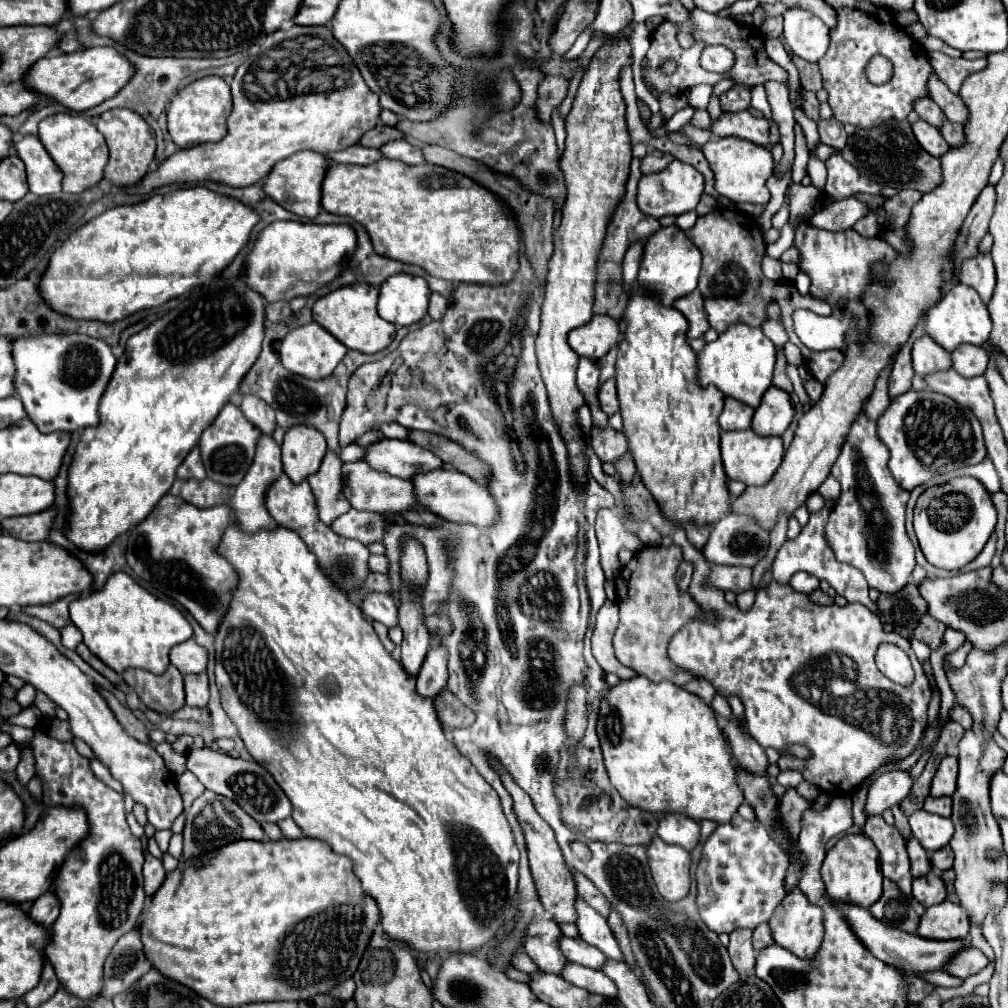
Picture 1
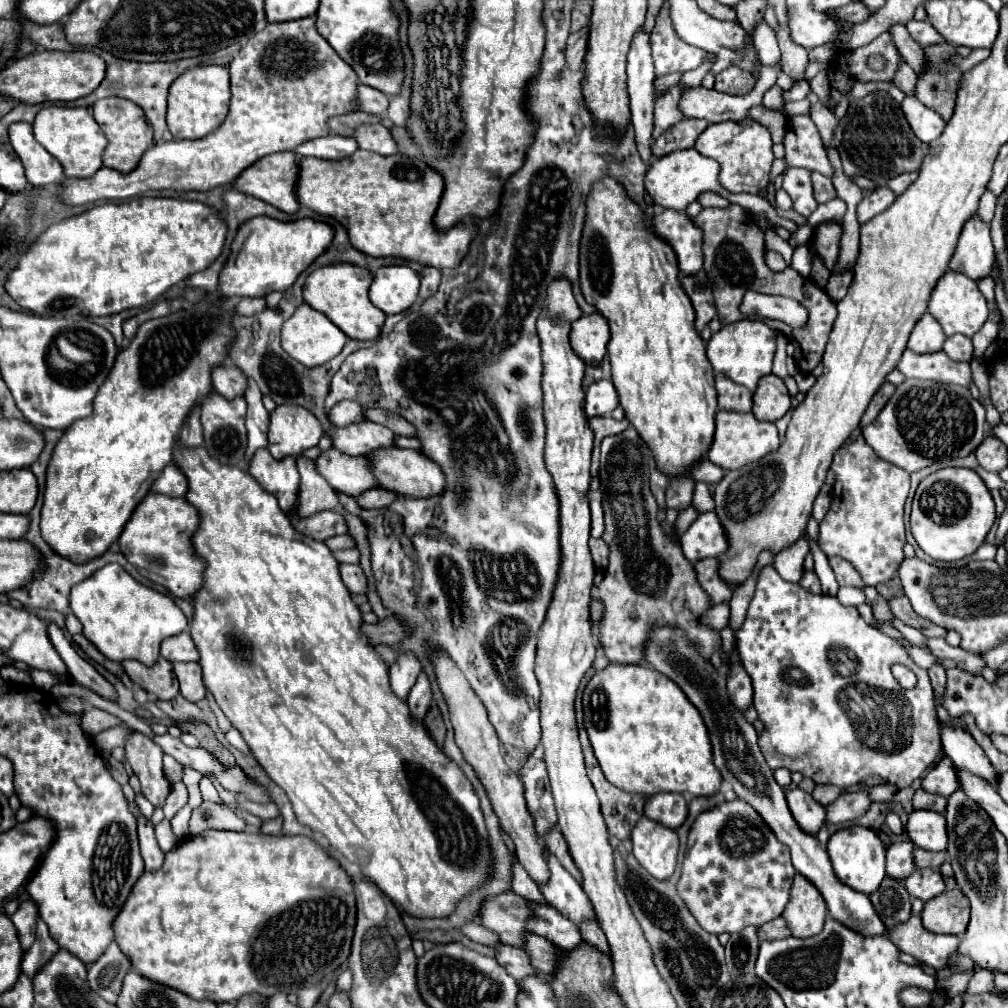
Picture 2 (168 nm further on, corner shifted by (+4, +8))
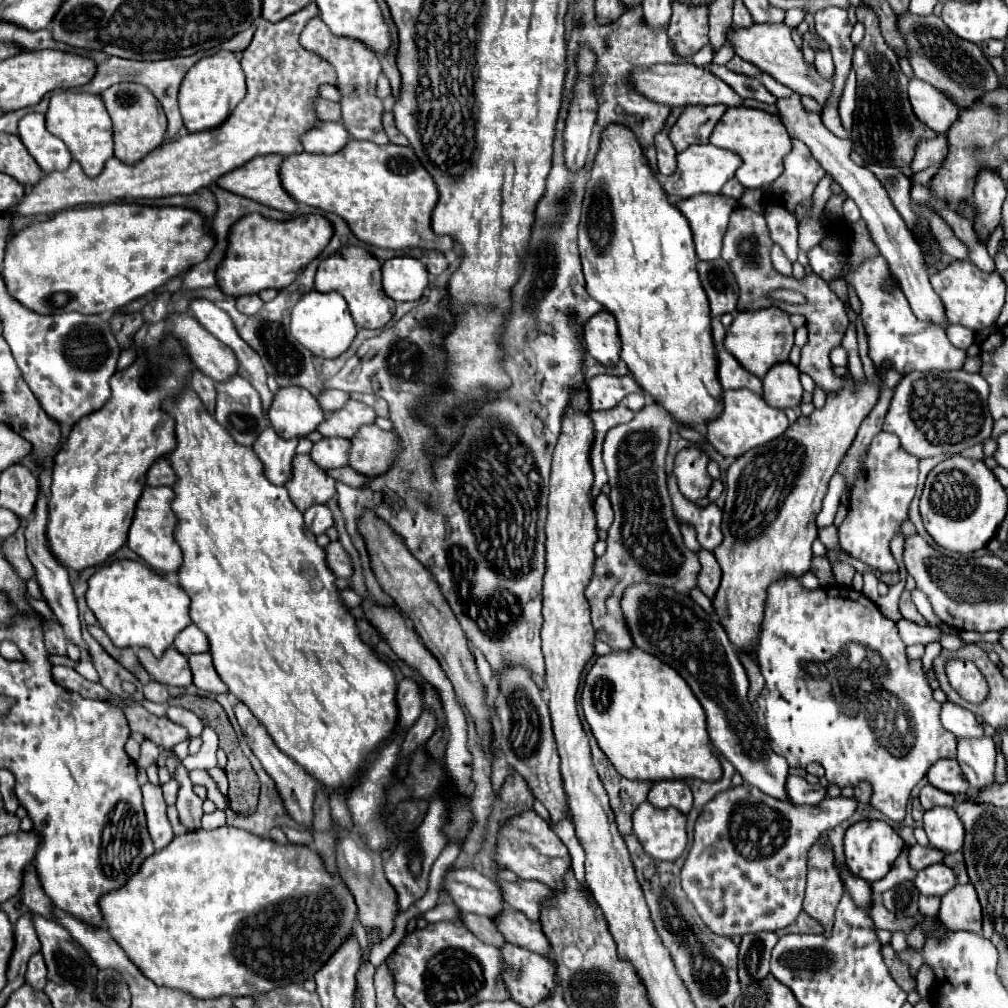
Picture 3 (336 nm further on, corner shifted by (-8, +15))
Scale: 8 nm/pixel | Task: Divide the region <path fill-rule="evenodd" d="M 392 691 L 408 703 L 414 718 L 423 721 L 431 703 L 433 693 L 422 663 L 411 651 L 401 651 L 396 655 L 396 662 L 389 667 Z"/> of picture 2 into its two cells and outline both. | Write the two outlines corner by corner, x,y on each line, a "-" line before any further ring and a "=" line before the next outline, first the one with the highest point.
401,651
396,655
396,662
389,667
392,691
402,700
407,699
410,689
422,672
422,663
411,651
=
421,672
417,677
416,683
410,689
406,702
408,709
411,710
414,718
423,721
426,712
431,703
433,703
433,693
431,685
433,682
429,681
425,672

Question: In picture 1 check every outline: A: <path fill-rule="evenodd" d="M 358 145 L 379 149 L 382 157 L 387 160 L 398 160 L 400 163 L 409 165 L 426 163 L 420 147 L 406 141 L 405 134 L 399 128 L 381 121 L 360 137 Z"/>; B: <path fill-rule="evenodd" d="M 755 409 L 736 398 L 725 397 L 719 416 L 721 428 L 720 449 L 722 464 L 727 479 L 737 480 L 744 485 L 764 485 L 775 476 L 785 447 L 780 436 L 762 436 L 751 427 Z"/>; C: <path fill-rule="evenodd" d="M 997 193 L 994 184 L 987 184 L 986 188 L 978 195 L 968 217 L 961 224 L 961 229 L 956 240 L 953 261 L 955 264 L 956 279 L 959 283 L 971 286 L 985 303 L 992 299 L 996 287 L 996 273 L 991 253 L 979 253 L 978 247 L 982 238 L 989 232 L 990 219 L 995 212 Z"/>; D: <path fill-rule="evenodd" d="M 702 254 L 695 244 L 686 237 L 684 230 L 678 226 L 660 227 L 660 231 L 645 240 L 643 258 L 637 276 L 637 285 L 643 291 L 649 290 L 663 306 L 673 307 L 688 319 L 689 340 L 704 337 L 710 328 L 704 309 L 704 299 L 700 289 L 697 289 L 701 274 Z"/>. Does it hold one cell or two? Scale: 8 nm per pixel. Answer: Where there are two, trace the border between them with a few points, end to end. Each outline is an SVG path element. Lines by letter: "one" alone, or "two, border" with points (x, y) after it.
A: two, border (405, 138), (390, 139), (378, 148)
B: two, border (750, 427), (735, 429), (721, 431)
C: two, border (978, 253), (967, 256), (960, 263), (957, 272)
D: two, border (696, 289), (681, 295), (672, 303), (673, 306)

